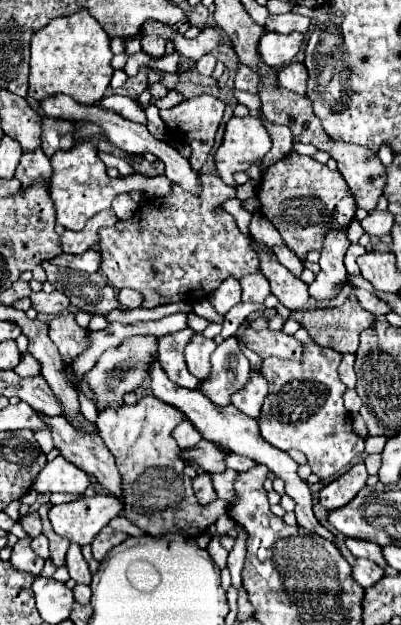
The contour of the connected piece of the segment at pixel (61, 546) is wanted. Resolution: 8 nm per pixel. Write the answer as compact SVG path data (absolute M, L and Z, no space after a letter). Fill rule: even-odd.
M49 502L43 504L43 506L39 508L39 516L41 516L41 522L43 522L43 534L49 538L49 550L51 550L51 556L49 556L49 558L55 562L55 566L61 566L61 564L65 564L65 554L67 554L69 542L67 542L65 538L59 538L59 536L53 532L51 522L49 522L49 518L47 518L49 508L51 508Z

